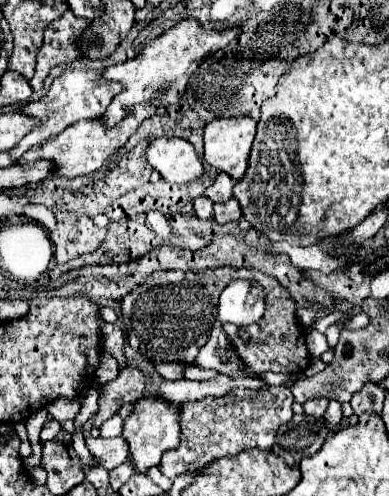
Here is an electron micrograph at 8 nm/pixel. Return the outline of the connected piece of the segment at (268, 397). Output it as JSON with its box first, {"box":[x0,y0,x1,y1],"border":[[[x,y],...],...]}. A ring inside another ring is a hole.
{"box":[159,386,293,480],"border":[[[267,386],[265,390],[235,390],[223,398],[205,398],[199,402],[189,402],[181,406],[181,446],[177,450],[165,452],[159,470],[175,480],[185,472],[193,472],[209,464],[209,458],[237,456],[253,448],[271,450],[275,432],[281,424],[289,422],[293,412],[293,394],[287,386]],[[209,404],[221,404],[213,416],[209,416]]]}

